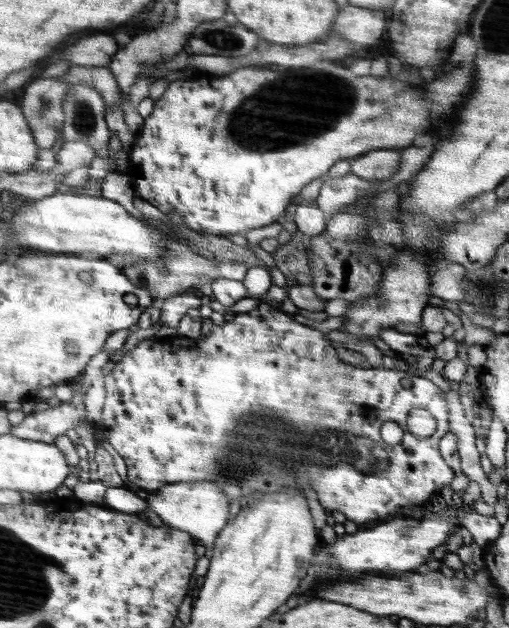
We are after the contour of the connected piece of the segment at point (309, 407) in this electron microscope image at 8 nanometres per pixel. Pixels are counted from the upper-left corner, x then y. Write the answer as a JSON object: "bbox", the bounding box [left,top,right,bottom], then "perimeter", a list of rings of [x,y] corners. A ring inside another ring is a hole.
{"bbox":[96,300,453,525],"perimeter":[[[262,300],[262,303],[249,313],[235,315],[235,319],[226,322],[225,325],[212,325],[213,332],[207,338],[189,339],[179,335],[171,336],[167,339],[145,339],[132,350],[126,351],[114,365],[109,365],[104,377],[104,389],[106,392],[105,403],[101,410],[101,420],[96,426],[97,437],[107,441],[113,449],[125,460],[129,486],[141,494],[150,494],[164,488],[165,485],[177,484],[180,482],[203,480],[215,480],[225,492],[225,496],[231,499],[241,497],[241,501],[269,492],[277,492],[281,488],[295,488],[295,491],[303,494],[300,482],[308,483],[315,487],[315,492],[319,503],[331,513],[334,510],[341,511],[348,520],[349,525],[365,523],[365,521],[377,521],[379,519],[390,518],[391,515],[400,515],[406,512],[419,511],[419,503],[427,501],[433,493],[441,491],[451,479],[453,479],[453,469],[443,461],[443,456],[439,453],[439,439],[449,432],[449,406],[445,400],[445,394],[437,385],[434,385],[425,377],[413,377],[407,371],[399,369],[360,369],[353,365],[343,365],[335,353],[335,349],[325,341],[325,337],[319,331],[313,331],[305,324],[299,325],[292,320],[291,315],[280,311],[276,305],[269,307],[269,301]],[[415,408],[423,408],[429,411],[435,420],[437,427],[433,435],[426,439],[417,439],[407,429],[407,416]],[[385,421],[395,421],[403,429],[403,439],[399,445],[387,445],[380,435],[381,425]],[[346,436],[360,436],[371,439],[374,443],[381,445],[388,455],[387,463],[381,463],[372,469],[355,469],[355,457],[347,459],[343,445]]]}

